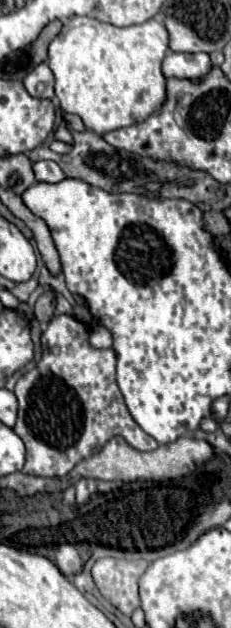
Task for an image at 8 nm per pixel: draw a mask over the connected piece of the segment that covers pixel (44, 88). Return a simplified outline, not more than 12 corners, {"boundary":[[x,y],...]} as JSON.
{"boundary":[[37,65],[23,85],[31,97],[53,99],[53,73]]}

